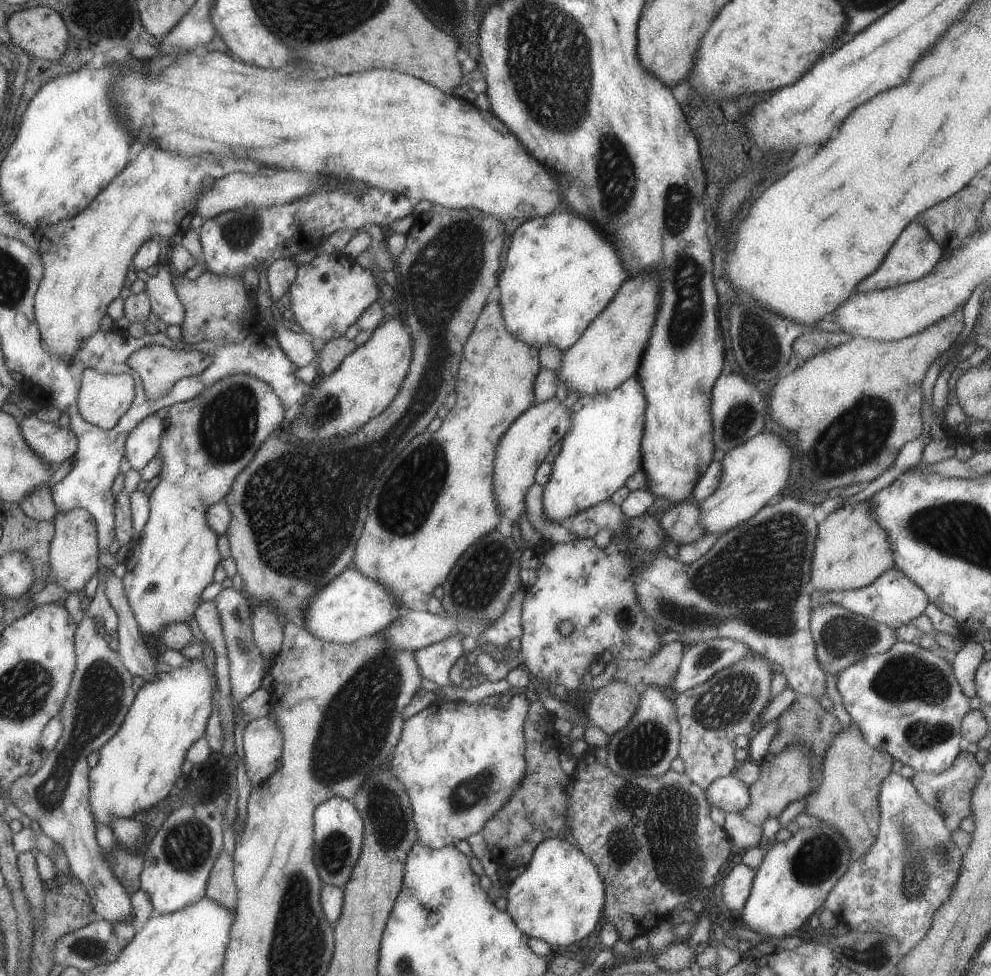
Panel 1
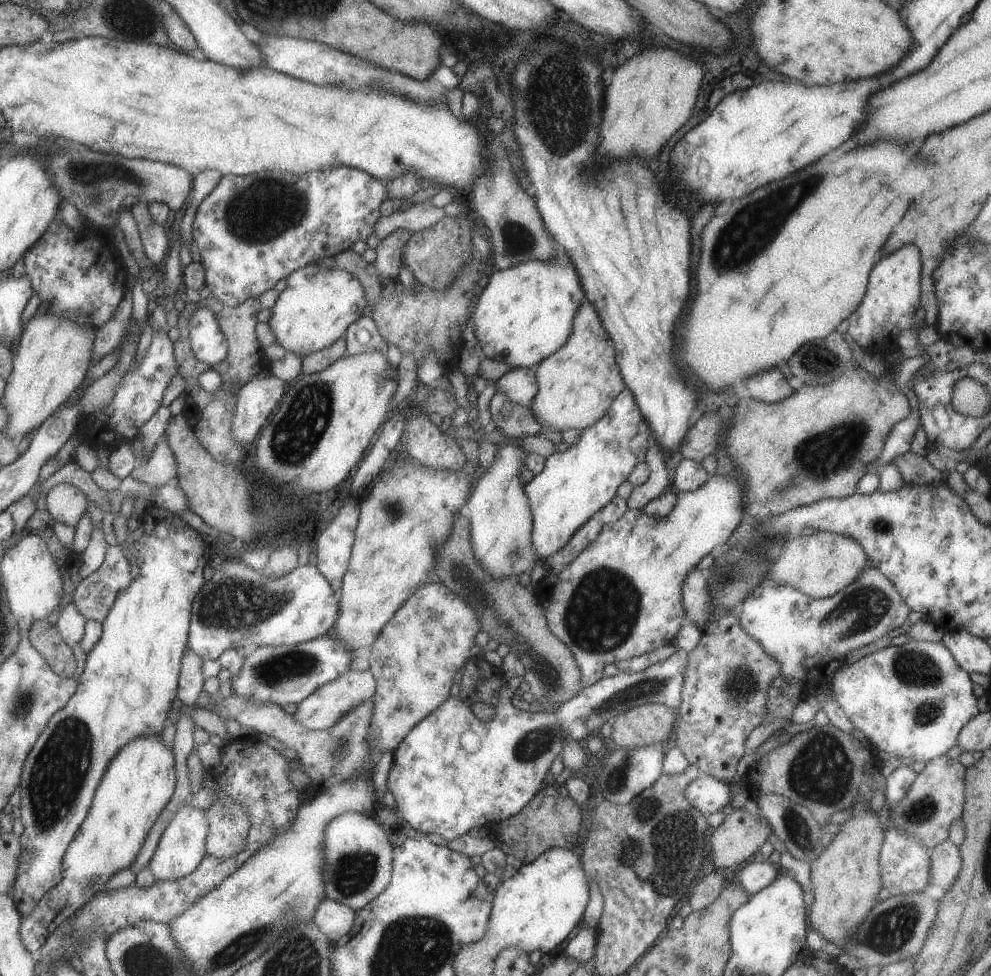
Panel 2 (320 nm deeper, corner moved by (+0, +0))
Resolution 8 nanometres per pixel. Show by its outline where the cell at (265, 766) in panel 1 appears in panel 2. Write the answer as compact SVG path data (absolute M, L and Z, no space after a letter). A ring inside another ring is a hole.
M347 670L343 674L337 675L333 680L318 686L311 694L298 702L297 710L292 715L295 721L309 730L329 729L342 715L369 699L375 689L375 679L369 670Z

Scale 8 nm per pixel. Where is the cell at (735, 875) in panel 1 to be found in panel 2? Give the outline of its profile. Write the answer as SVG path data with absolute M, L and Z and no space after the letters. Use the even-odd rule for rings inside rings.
M765 859L763 862L747 861L747 865L736 874L739 883L750 895L769 886L778 875L780 867Z

